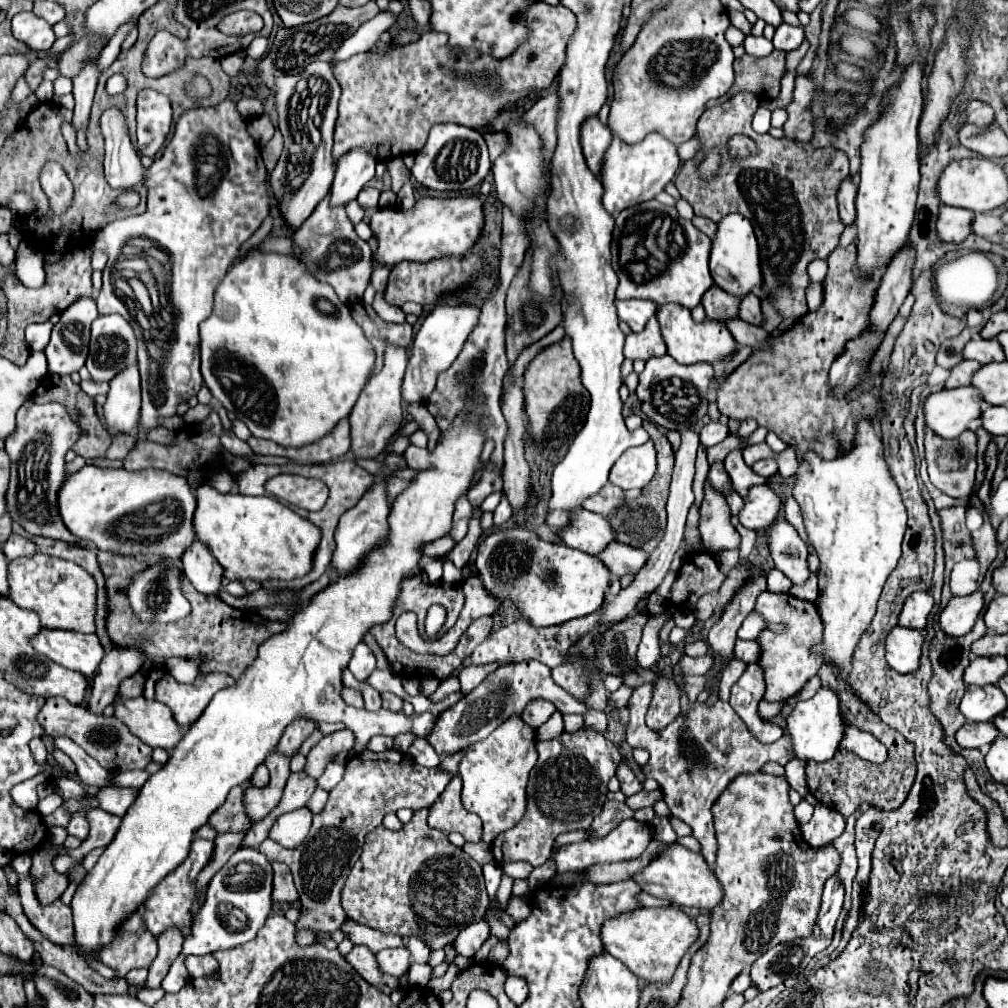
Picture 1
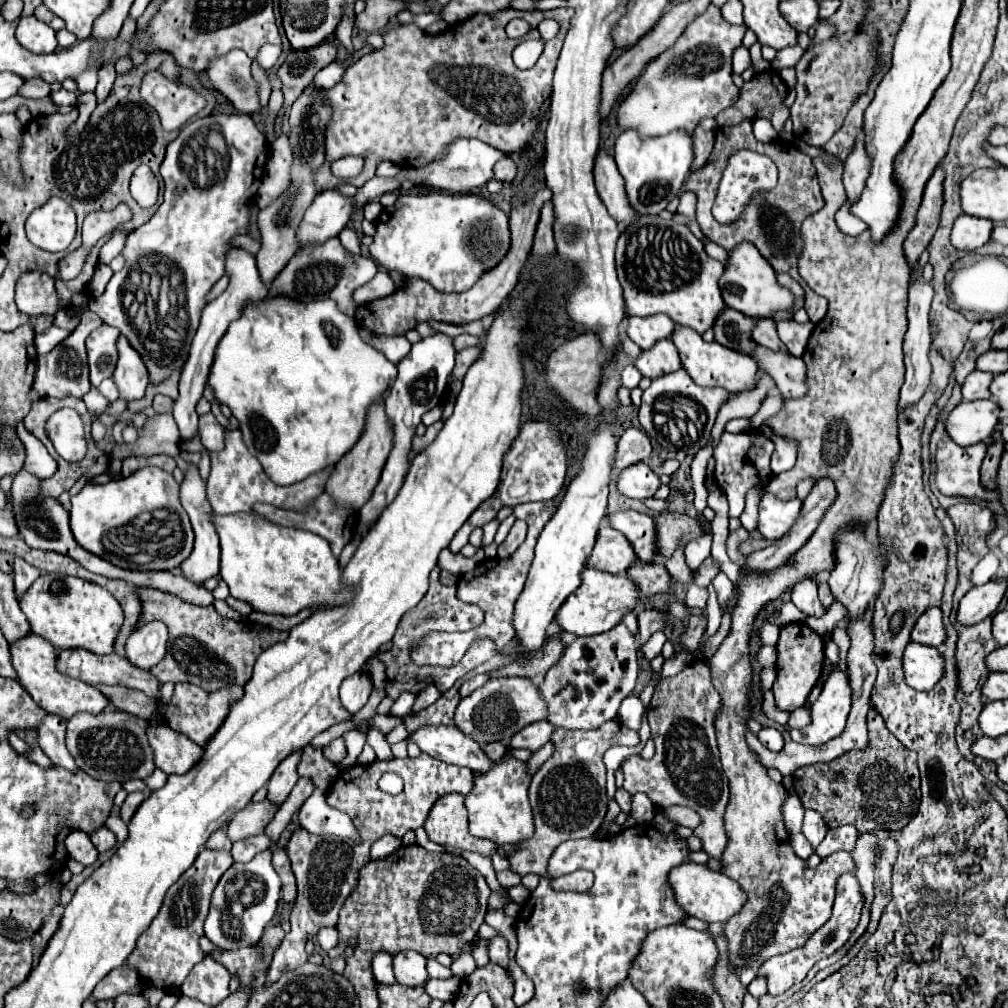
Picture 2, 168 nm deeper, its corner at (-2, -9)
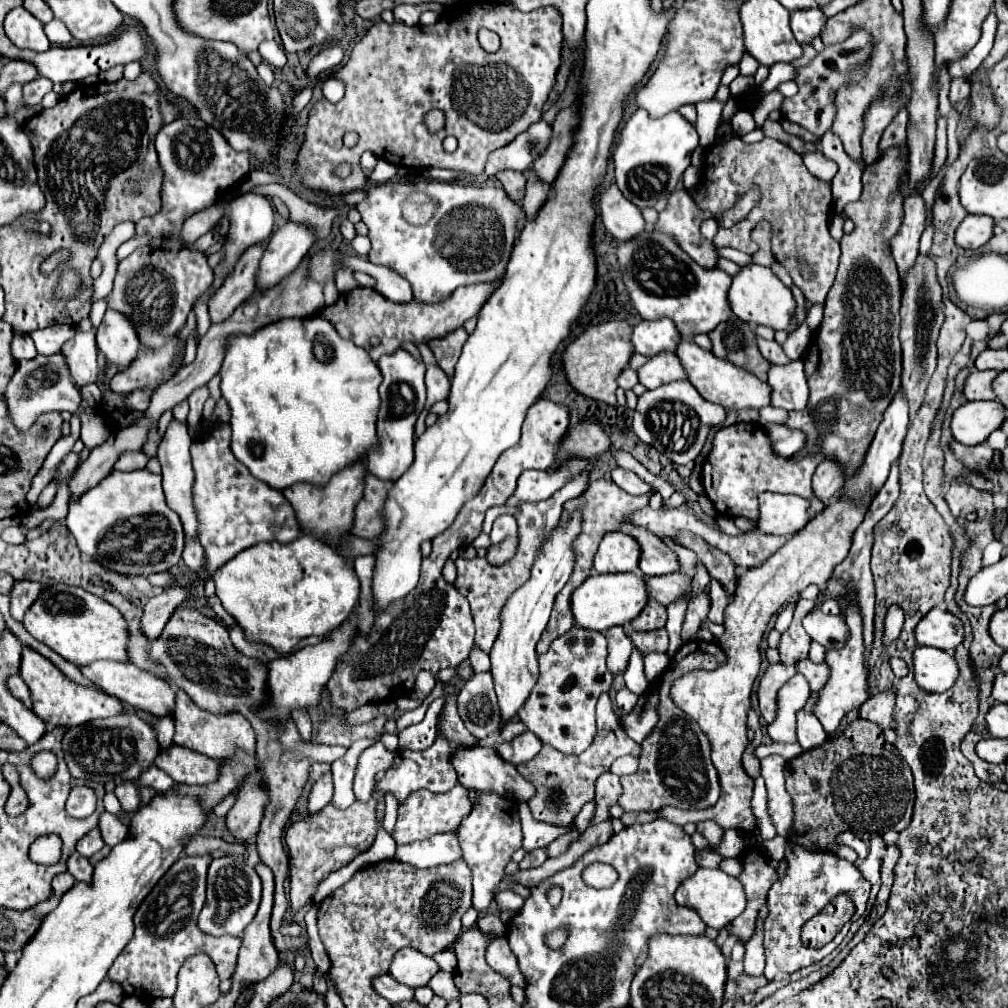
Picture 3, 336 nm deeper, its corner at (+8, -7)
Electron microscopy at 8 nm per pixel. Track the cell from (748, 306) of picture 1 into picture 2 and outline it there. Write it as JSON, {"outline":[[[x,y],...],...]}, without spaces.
{"outline":[[[758,318],[754,330],[752,330],[752,338],[756,344],[762,344],[770,350],[786,350],[782,340],[776,334],[776,322],[772,318]]]}

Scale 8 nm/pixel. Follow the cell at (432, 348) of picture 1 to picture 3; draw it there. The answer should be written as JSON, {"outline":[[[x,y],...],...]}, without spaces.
{"outline":[[[398,350],[396,354],[380,356],[378,368],[382,372],[384,382],[380,384],[380,410],[378,410],[378,448],[368,454],[368,470],[382,480],[398,480],[414,460],[414,424],[418,414],[424,408],[426,386],[424,386],[424,364],[418,362],[406,350]]]}

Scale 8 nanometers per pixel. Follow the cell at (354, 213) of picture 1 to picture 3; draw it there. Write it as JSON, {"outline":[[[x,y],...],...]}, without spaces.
{"outline":[[[338,270],[338,274],[336,274],[336,286],[338,286],[338,292],[342,292],[342,290],[354,290],[360,284],[354,280],[352,270]]]}

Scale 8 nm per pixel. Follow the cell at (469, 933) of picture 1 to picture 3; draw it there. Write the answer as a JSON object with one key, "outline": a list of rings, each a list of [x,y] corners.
{"outline":[[[496,938],[496,940],[490,944],[490,948],[488,948],[488,952],[486,952],[486,960],[488,960],[488,964],[490,964],[496,972],[500,972],[502,976],[506,976],[514,986],[526,988],[528,982],[526,982],[524,974],[520,972],[518,960],[516,960],[516,956],[512,954],[512,950],[510,950],[506,938]]]}

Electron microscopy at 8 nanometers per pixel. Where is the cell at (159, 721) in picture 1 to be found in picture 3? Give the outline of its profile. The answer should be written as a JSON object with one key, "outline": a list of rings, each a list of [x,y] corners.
{"outline":[[[180,746],[162,750],[154,764],[170,774],[176,784],[186,786],[212,784],[218,780],[222,768],[222,762],[214,762],[202,754],[194,754],[192,750],[182,750]]]}

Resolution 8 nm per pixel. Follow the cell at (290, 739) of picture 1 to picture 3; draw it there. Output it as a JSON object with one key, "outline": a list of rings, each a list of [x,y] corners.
{"outline":[[[246,782],[246,790],[238,794],[236,804],[226,814],[226,828],[238,840],[250,840],[258,834],[258,822],[262,820],[262,802],[266,802],[266,794],[262,794],[262,786],[258,782]]]}

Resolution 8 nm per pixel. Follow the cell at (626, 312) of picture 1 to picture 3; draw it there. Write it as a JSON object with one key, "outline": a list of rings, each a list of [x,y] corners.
{"outline":[[[660,318],[660,322],[642,320],[632,332],[632,344],[636,352],[648,358],[660,352],[676,352],[680,338],[682,336],[678,328],[668,318]]]}

